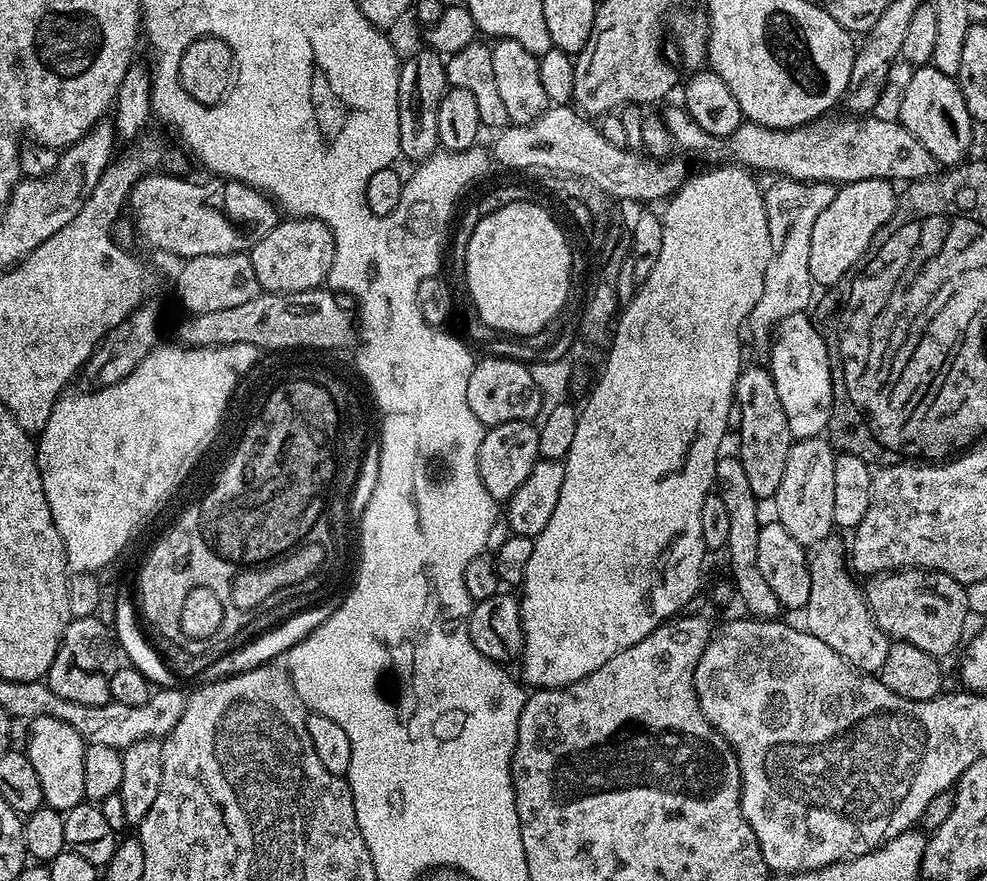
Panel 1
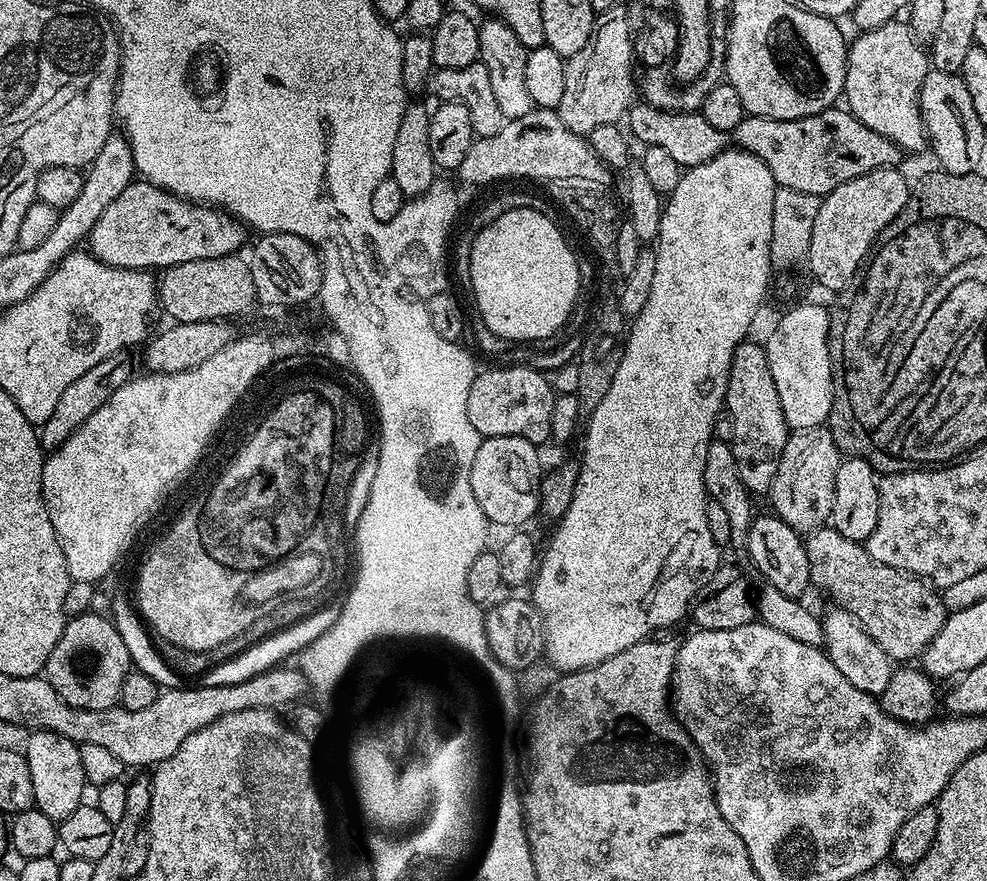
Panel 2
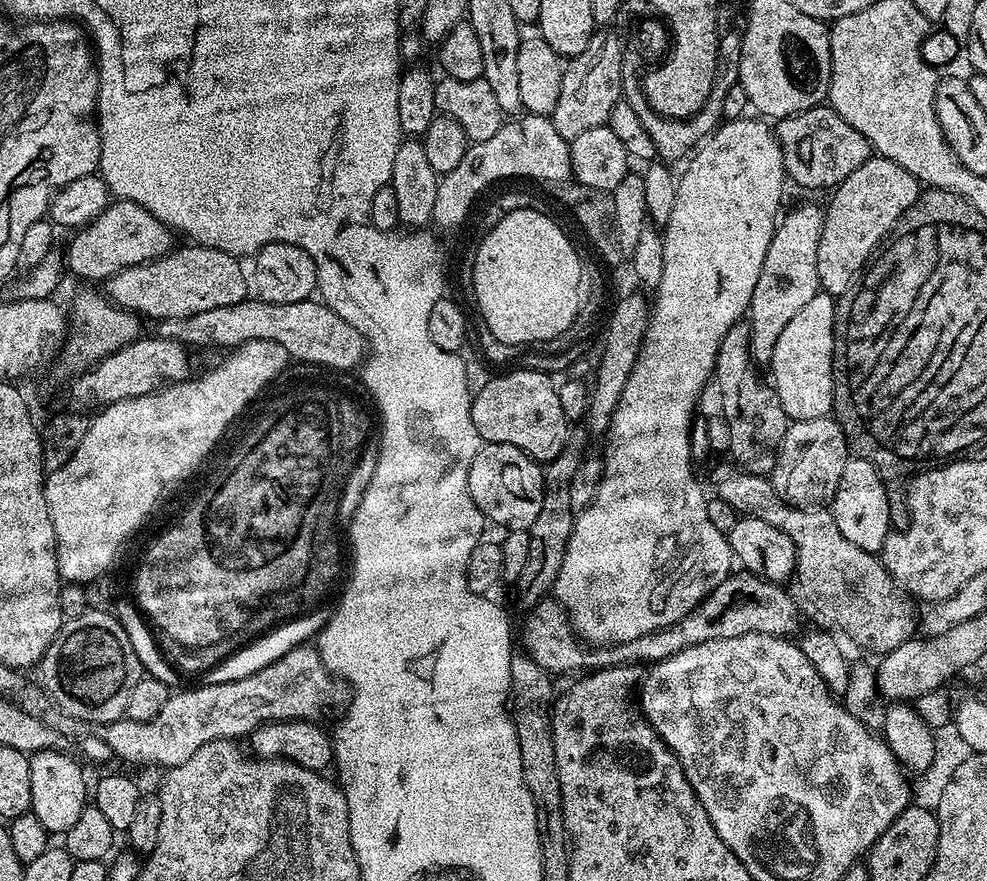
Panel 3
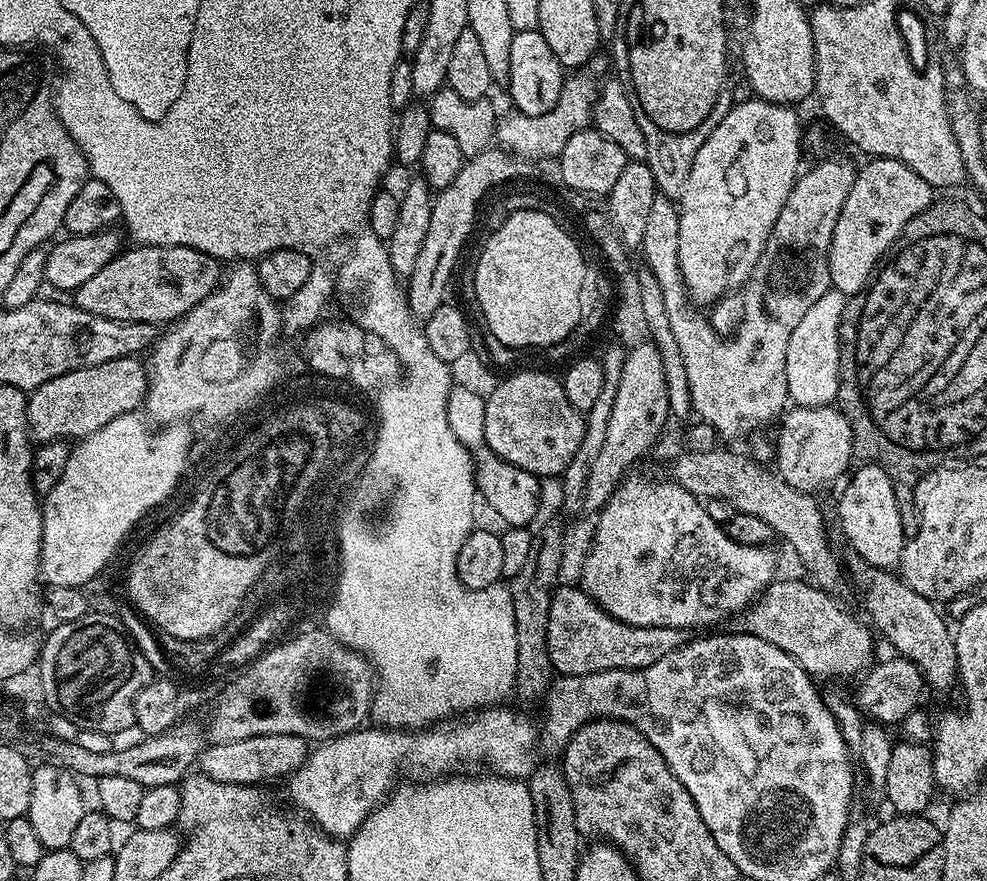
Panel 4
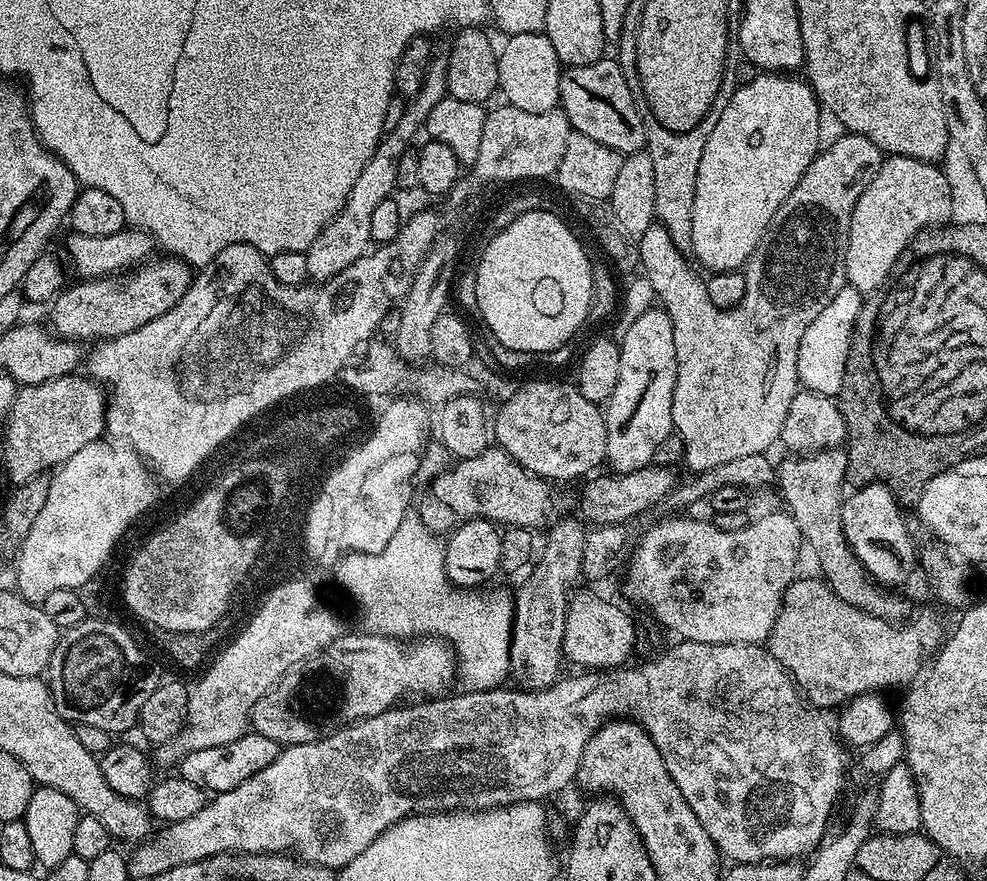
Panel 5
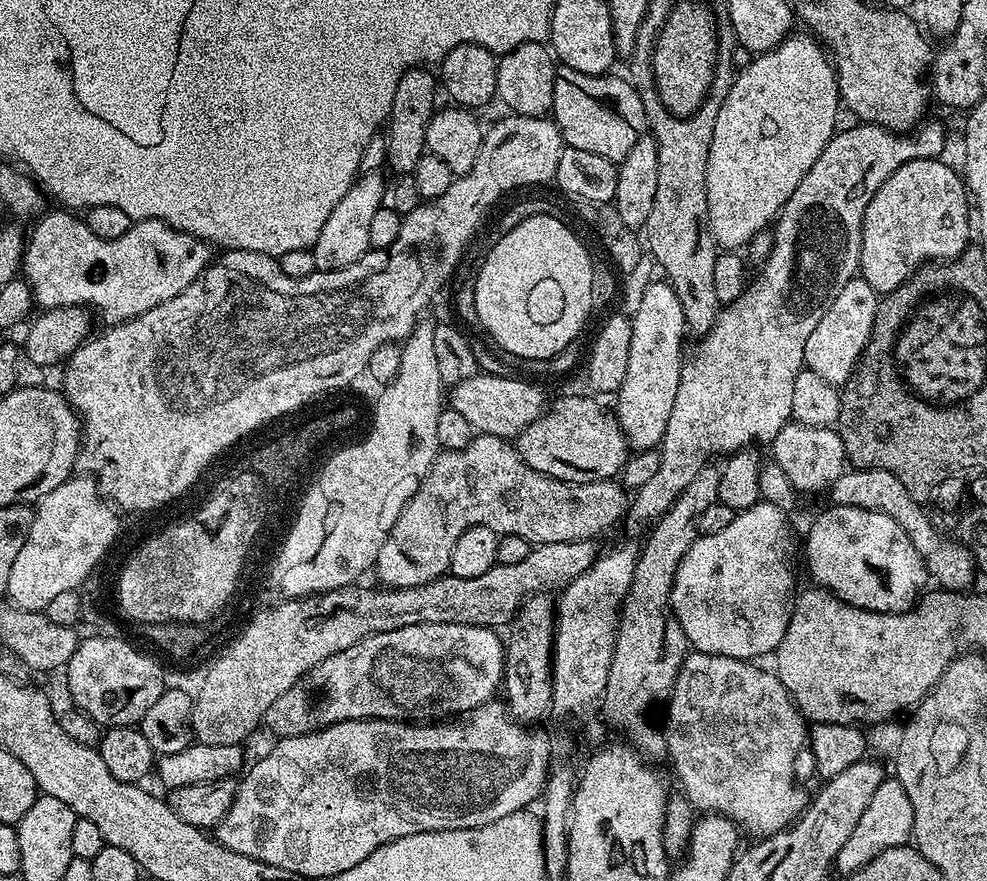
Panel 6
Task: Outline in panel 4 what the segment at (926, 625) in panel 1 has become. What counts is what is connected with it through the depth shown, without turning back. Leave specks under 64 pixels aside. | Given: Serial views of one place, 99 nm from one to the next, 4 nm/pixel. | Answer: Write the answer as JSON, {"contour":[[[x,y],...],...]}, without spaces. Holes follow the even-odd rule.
{"contour":[[[717,446],[709,452],[682,451],[672,464],[671,479],[678,486],[690,490],[701,501],[710,498],[726,498],[736,507],[737,512],[754,514],[770,526],[777,537],[780,536],[796,551],[798,559],[804,563],[807,579],[818,588],[835,589],[842,576],[842,560],[832,553],[828,545],[828,532],[824,529],[824,516],[816,509],[817,497],[810,492],[799,492],[780,477],[779,471],[758,464],[751,455],[727,452],[727,447]],[[772,471],[772,472],[771,472]]]}

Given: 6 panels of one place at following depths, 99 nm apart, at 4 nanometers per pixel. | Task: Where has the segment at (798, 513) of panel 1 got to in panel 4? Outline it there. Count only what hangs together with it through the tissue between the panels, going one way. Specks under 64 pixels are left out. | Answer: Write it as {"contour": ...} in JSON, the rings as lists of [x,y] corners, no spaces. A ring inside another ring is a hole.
{"contour":[[[792,406],[783,413],[779,424],[780,437],[775,437],[774,440],[776,445],[774,464],[780,477],[790,482],[794,490],[820,494],[827,484],[834,483],[840,475],[843,477],[849,471],[848,463],[853,463],[854,460],[852,431],[850,422],[841,414],[839,407],[798,408]]]}

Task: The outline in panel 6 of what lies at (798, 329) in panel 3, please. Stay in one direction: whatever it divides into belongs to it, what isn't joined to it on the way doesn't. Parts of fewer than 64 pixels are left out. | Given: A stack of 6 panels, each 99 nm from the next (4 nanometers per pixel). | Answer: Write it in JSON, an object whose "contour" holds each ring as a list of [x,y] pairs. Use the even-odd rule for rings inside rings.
{"contour":[[[857,274],[850,282],[846,282],[846,286],[842,286],[841,292],[838,293],[838,298],[830,302],[826,314],[822,314],[818,326],[814,326],[814,331],[806,342],[804,368],[818,374],[818,378],[826,378],[826,382],[831,384],[847,384],[856,370],[856,365],[860,363],[864,347],[868,344],[876,317],[877,303],[878,294],[863,276]]]}

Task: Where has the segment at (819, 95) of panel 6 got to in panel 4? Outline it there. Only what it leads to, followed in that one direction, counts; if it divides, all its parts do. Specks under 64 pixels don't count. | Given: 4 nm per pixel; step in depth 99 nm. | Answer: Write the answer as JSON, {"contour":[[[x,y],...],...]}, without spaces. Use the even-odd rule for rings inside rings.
{"contour":[[[759,98],[741,104],[733,104],[726,114],[726,118],[722,118],[722,122],[718,122],[718,126],[714,126],[710,138],[706,138],[706,142],[702,142],[702,150],[698,150],[698,155],[694,157],[694,166],[690,170],[690,179],[686,181],[686,190],[682,190],[678,201],[680,209],[678,262],[682,270],[684,285],[688,287],[688,295],[695,303],[697,300],[700,304],[711,306],[717,300],[722,299],[723,296],[743,289],[750,277],[752,277],[754,266],[762,259],[766,242],[774,230],[774,222],[778,222],[778,214],[782,214],[782,206],[786,206],[786,198],[790,198],[790,190],[796,185],[796,181],[802,172],[802,167],[800,168],[800,136],[802,140],[802,128],[800,132],[800,116],[796,111],[795,107],[787,104],[771,104],[769,100]]]}

